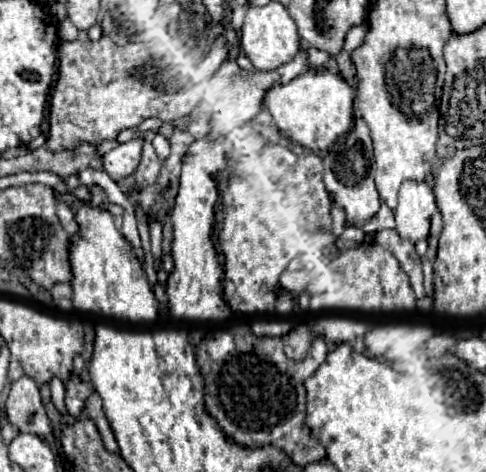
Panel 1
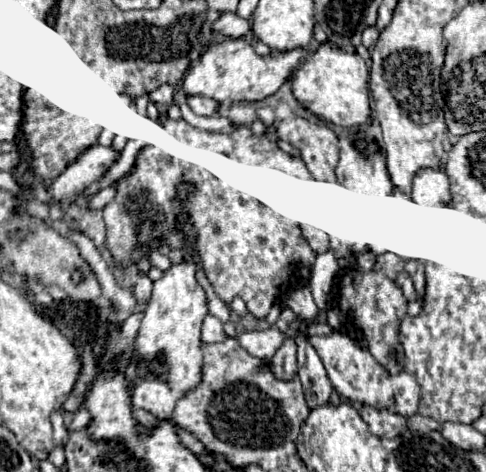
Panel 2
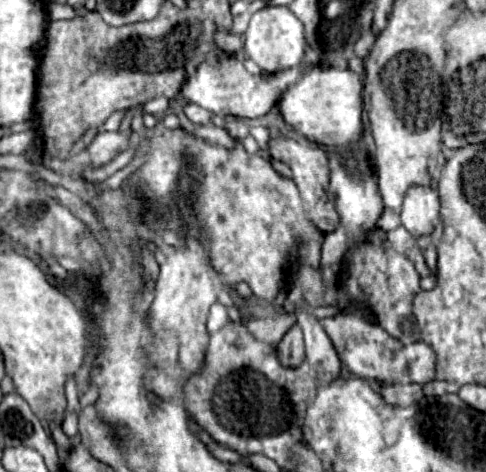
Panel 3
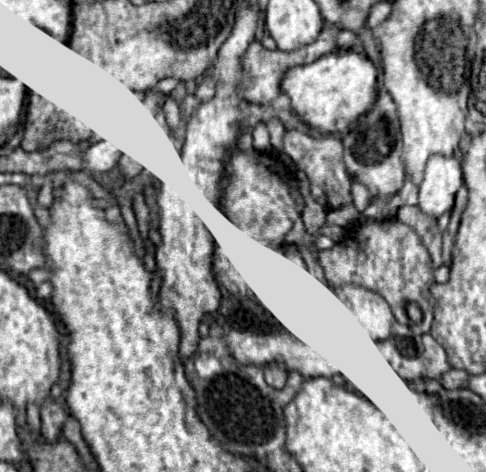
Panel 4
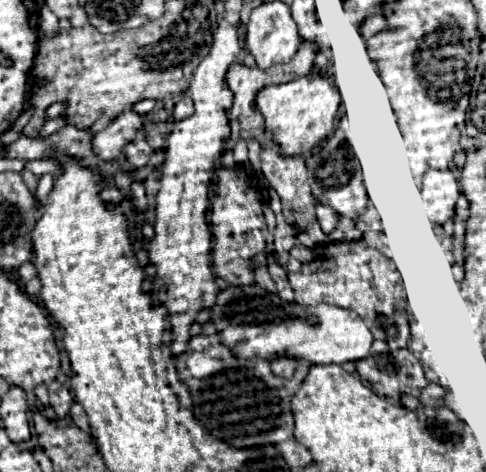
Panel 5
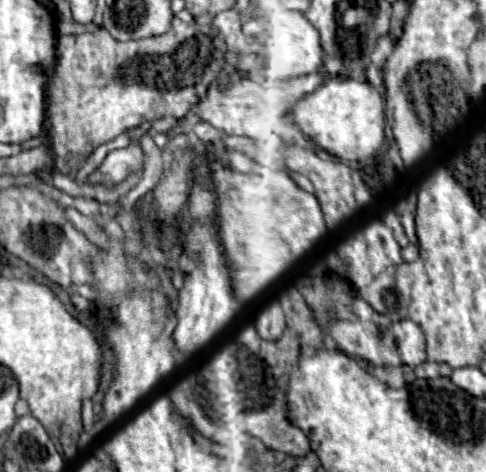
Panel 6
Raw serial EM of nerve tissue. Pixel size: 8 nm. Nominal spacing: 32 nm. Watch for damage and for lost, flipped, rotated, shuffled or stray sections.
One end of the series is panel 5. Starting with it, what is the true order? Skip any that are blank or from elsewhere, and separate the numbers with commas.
5, 4, 1, 6, 3, 2

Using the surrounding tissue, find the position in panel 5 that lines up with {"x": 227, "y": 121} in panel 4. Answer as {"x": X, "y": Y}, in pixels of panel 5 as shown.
{"x": 210, "y": 136}

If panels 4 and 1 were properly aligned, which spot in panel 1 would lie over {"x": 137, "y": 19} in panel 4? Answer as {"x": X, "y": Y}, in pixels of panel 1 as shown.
{"x": 121, "y": 62}

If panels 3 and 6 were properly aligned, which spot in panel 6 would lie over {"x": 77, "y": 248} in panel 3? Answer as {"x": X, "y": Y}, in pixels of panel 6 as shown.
{"x": 96, "y": 276}

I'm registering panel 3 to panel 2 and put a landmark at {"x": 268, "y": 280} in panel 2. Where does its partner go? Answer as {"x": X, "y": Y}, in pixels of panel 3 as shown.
{"x": 275, "y": 265}

